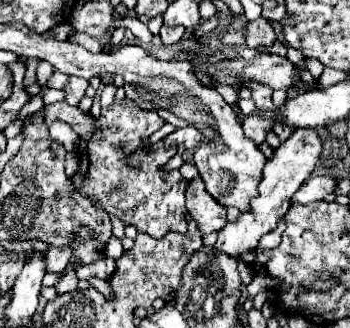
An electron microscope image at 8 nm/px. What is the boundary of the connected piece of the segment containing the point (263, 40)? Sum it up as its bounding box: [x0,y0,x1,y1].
[243,18,277,52]

